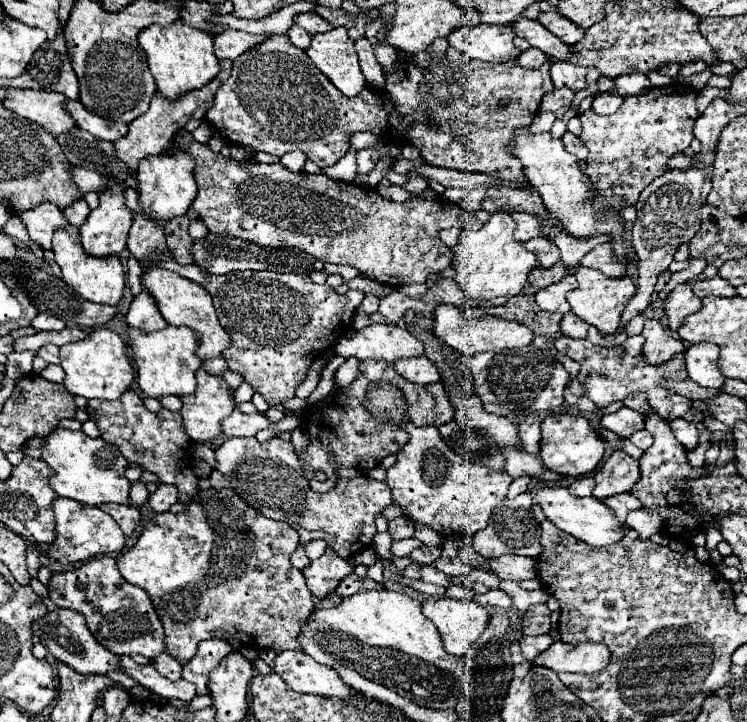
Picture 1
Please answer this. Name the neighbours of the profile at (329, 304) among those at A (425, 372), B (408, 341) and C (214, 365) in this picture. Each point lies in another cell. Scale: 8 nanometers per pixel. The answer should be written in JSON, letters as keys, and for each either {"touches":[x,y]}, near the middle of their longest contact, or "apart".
{"A":"apart","B":{"touches":[337,341]},"C":{"touches":[225,361]}}

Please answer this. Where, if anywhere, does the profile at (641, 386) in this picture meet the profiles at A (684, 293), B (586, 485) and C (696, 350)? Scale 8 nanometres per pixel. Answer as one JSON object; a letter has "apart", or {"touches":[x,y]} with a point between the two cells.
{"A":"apart","B":"apart","C":{"touches":[685,362]}}

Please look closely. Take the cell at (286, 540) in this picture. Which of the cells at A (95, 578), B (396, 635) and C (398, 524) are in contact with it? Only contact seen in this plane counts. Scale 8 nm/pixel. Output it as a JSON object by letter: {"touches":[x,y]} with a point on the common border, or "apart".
{"A":{"touches":[148,597]},"B":{"touches":[299,629]},"C":"apart"}

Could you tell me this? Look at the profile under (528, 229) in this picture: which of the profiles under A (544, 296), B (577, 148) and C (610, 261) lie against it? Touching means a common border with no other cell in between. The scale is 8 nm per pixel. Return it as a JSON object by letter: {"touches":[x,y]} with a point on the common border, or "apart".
{"A":"apart","B":"apart","C":"apart"}

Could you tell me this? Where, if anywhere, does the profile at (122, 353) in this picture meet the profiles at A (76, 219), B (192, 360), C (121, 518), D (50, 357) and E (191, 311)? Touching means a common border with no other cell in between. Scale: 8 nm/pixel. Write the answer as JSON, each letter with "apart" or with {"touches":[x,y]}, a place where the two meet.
{"A":"apart","B":{"touches":[131,358]},"C":"apart","D":{"touches":[59,355]},"E":"apart"}

